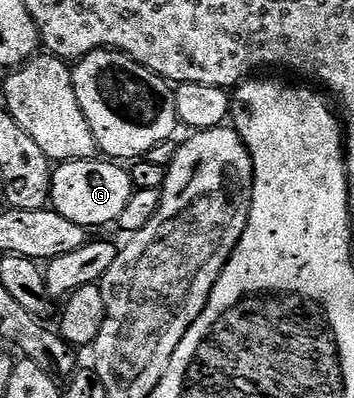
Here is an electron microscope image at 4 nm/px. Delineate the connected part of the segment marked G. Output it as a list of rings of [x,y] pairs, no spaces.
[[[113,160],[60,163],[54,169],[49,193],[52,209],[86,228],[116,223],[120,213],[130,209],[129,201],[135,189],[132,176],[121,166],[124,165]]]

